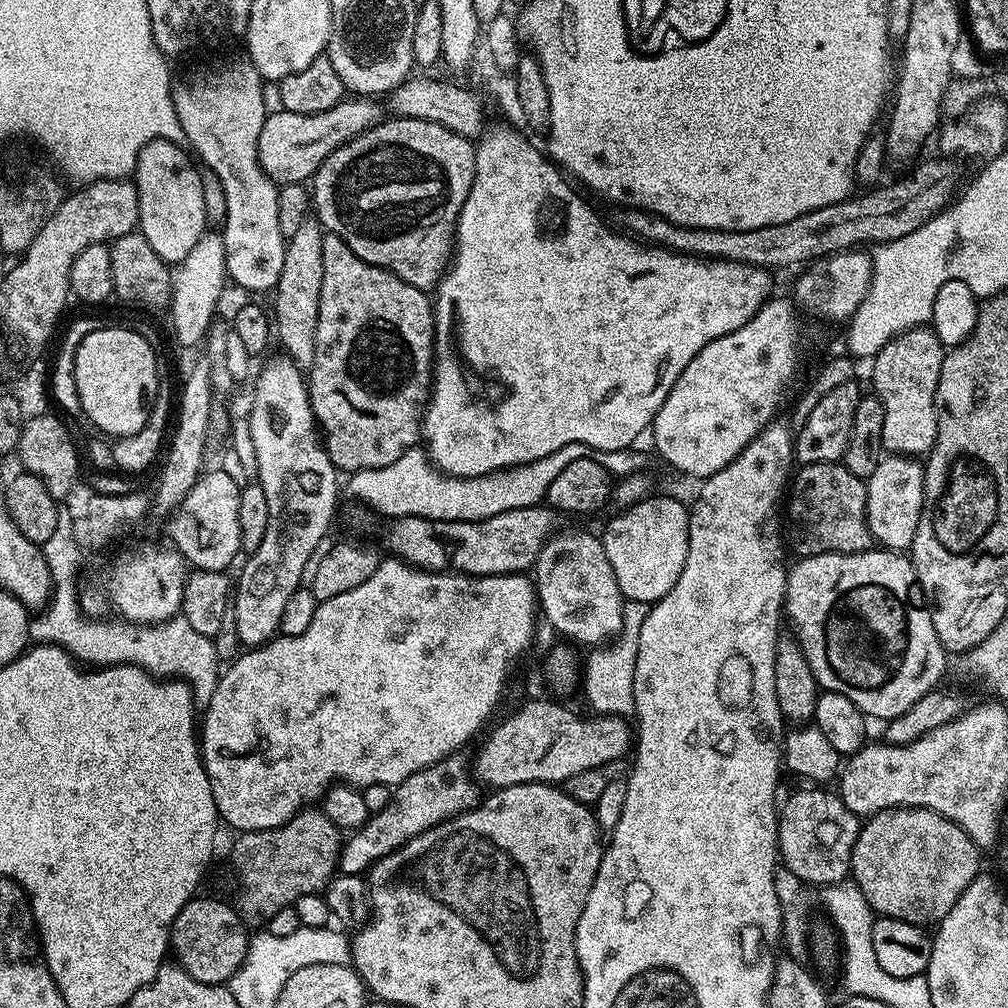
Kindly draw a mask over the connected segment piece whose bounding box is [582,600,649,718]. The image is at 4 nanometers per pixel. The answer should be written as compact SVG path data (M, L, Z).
M629 600L625 603L622 614L622 630L619 636L607 646L599 647L592 652L582 664L582 688L593 713L601 716L631 717L635 713L634 706L634 666L638 654L638 634L642 622L646 618L649 605Z

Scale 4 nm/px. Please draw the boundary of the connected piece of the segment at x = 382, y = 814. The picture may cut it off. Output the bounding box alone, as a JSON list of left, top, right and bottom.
[339,754,481,876]

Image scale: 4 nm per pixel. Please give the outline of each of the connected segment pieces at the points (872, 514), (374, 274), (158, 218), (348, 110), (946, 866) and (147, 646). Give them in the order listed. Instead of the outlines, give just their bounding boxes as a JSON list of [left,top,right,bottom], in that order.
[[864,454,924,550],[306,235,434,474],[134,140,208,266],[258,98,382,186],[850,806,982,926],[28,507,222,706]]

